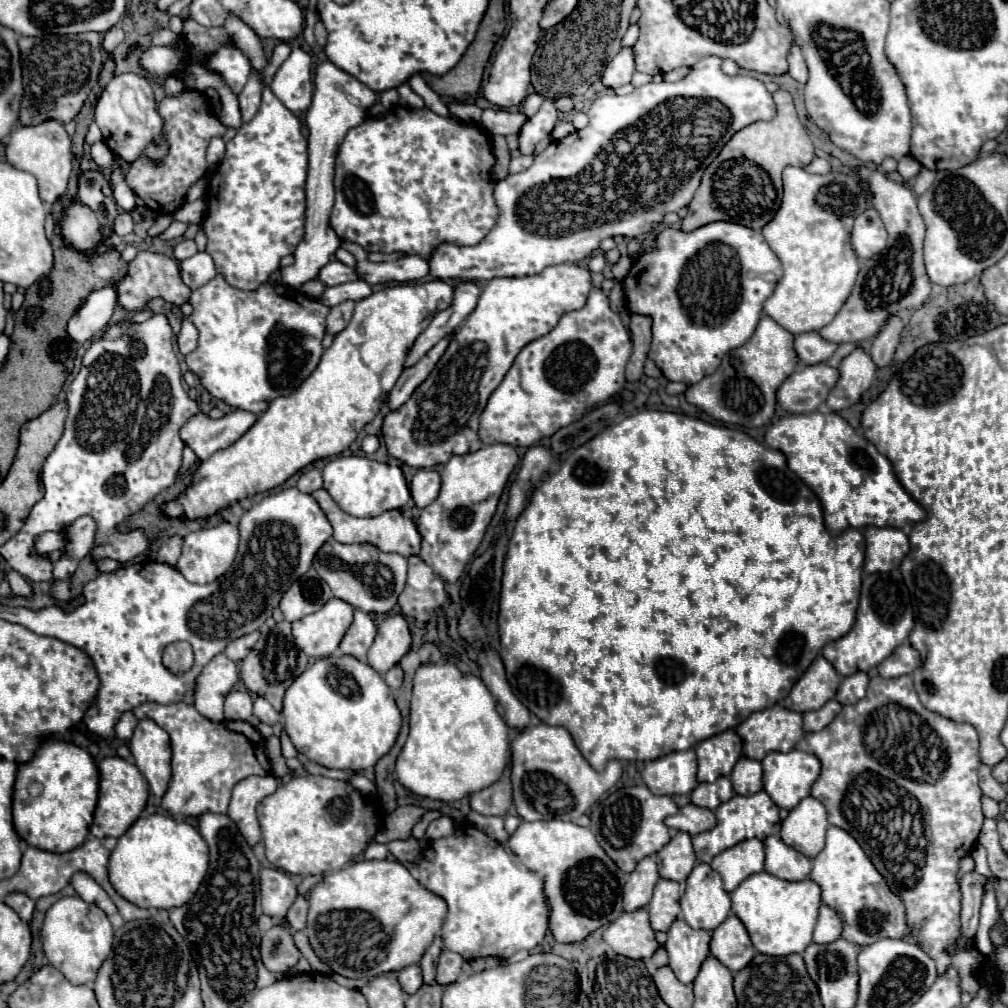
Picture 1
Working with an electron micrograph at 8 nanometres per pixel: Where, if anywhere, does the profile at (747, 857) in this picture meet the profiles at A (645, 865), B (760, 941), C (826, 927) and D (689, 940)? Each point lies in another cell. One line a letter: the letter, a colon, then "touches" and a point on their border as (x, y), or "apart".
A: apart
B: touches (745, 879)
C: apart
D: apart

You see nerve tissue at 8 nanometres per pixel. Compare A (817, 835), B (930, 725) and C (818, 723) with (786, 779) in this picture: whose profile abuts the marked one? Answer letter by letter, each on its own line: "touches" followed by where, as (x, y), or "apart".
A: touches (799, 802)
B: touches (820, 767)
C: apart

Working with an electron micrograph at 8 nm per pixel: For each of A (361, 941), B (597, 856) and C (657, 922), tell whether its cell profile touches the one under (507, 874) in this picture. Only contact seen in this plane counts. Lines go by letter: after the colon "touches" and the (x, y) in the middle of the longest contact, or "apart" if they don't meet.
A: touches (439, 897)
B: touches (542, 882)
C: apart

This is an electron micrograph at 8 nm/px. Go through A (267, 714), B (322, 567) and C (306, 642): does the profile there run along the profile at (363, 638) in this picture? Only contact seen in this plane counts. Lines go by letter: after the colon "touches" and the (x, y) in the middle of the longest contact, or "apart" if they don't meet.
A: apart
B: touches (364, 611)
C: touches (346, 630)

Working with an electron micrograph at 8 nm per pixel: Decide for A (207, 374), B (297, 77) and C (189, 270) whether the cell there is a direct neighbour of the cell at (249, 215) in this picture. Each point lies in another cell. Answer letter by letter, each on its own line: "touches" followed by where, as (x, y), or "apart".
A: touches (238, 287)
B: touches (281, 101)
C: touches (212, 260)

